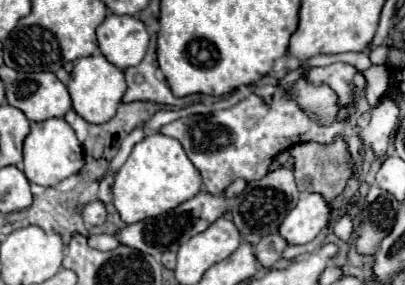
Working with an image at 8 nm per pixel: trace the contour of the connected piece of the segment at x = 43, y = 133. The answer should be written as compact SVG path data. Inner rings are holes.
M48 118L40 124L30 122L30 134L24 140L24 174L30 182L40 186L56 186L60 180L78 174L82 166L82 144L64 118Z

